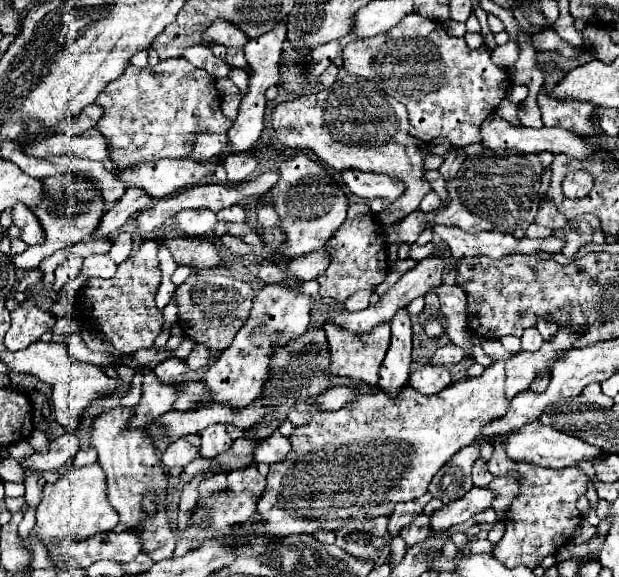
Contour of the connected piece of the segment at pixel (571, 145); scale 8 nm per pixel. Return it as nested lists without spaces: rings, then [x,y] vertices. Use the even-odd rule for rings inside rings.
[[[493,114],[491,118],[487,118],[483,124],[481,124],[481,144],[483,148],[489,148],[489,150],[495,150],[495,152],[523,152],[523,154],[529,154],[529,152],[543,152],[543,150],[549,150],[553,154],[557,152],[563,152],[563,154],[569,154],[577,160],[583,160],[583,158],[589,158],[593,152],[601,152],[599,146],[587,146],[587,142],[583,142],[583,138],[579,138],[577,134],[571,134],[567,130],[559,130],[559,128],[527,128],[527,126],[513,126],[511,122],[503,120],[501,116]]]

